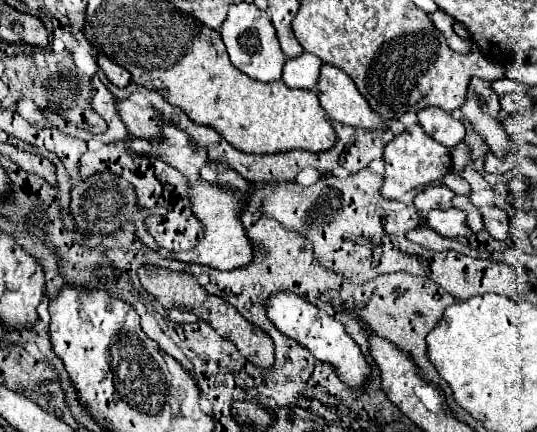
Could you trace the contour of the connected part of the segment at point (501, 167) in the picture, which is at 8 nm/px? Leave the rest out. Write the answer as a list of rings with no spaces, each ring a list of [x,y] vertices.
[[[492,152],[486,154],[486,164],[484,164],[484,170],[486,170],[486,172],[490,172],[490,174],[504,174],[504,172],[508,172],[510,168],[512,168],[510,162],[498,160]]]

